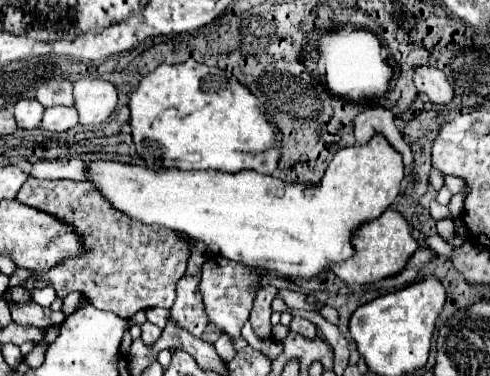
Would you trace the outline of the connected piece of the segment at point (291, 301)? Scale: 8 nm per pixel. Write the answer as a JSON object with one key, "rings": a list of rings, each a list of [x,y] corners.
{"rings":[[[289,289],[280,290],[278,296],[282,298],[291,309],[301,309],[315,311],[320,309],[318,305],[309,304],[306,301],[306,295]]]}

